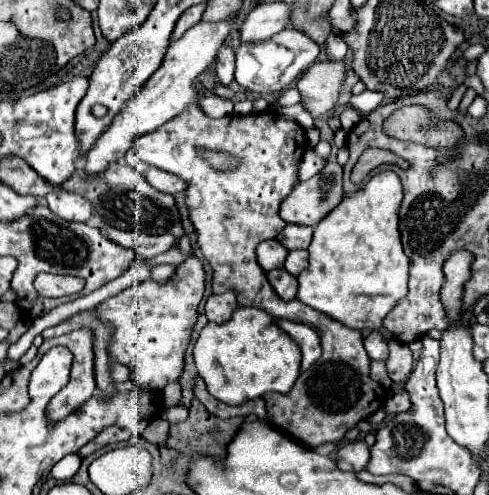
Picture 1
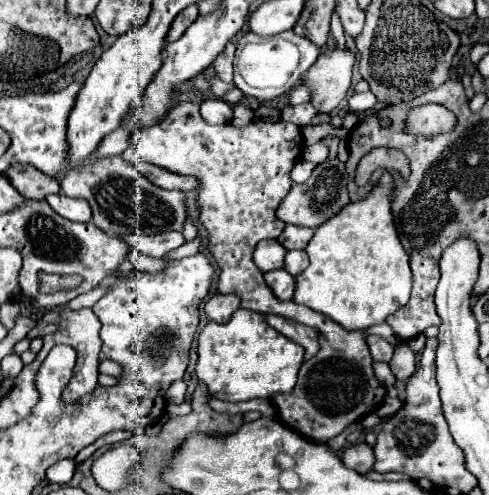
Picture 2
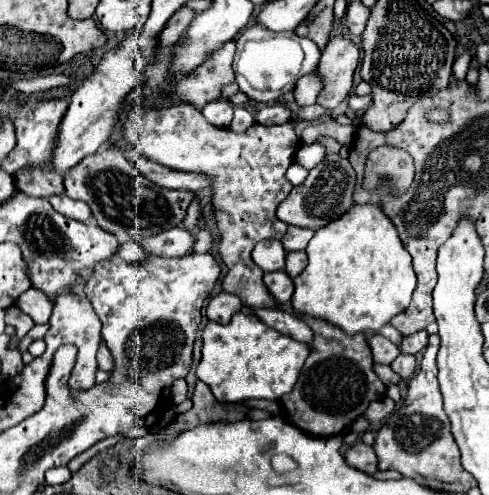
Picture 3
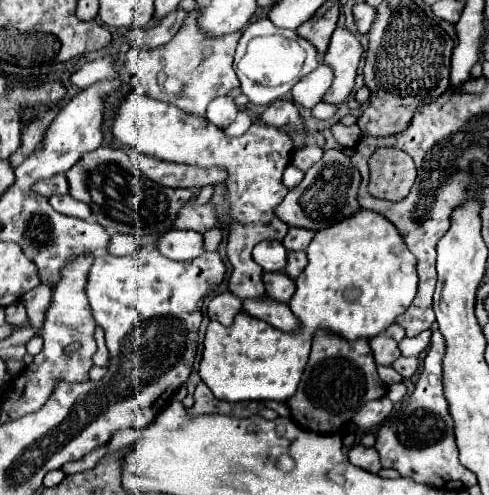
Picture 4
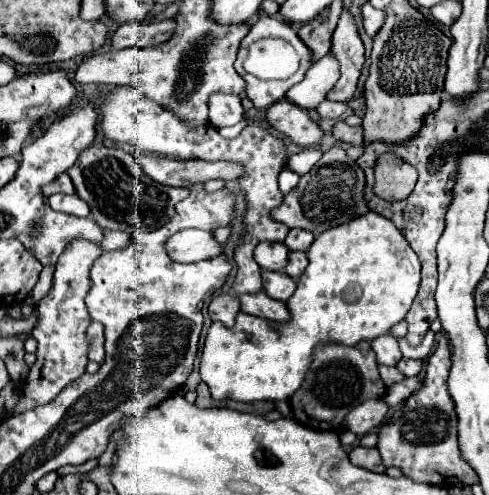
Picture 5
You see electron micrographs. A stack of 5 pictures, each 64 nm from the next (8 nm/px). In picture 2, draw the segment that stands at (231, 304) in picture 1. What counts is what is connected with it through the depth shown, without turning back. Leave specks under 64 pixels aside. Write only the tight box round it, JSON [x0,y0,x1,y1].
[204,294,240,324]

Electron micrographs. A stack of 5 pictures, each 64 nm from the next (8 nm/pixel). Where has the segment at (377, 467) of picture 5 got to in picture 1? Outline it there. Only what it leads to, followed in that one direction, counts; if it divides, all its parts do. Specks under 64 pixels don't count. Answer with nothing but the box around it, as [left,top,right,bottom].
[336,440,370,472]

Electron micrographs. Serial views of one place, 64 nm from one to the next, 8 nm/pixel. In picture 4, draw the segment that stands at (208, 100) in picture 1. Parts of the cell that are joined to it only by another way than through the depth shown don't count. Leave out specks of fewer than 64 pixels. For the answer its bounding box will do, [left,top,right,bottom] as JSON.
[206,96,238,128]

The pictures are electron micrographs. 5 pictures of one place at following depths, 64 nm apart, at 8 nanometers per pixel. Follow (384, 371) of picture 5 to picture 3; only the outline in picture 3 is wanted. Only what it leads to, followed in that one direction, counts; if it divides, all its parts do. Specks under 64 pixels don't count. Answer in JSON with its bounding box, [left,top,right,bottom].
[374,364,400,386]

